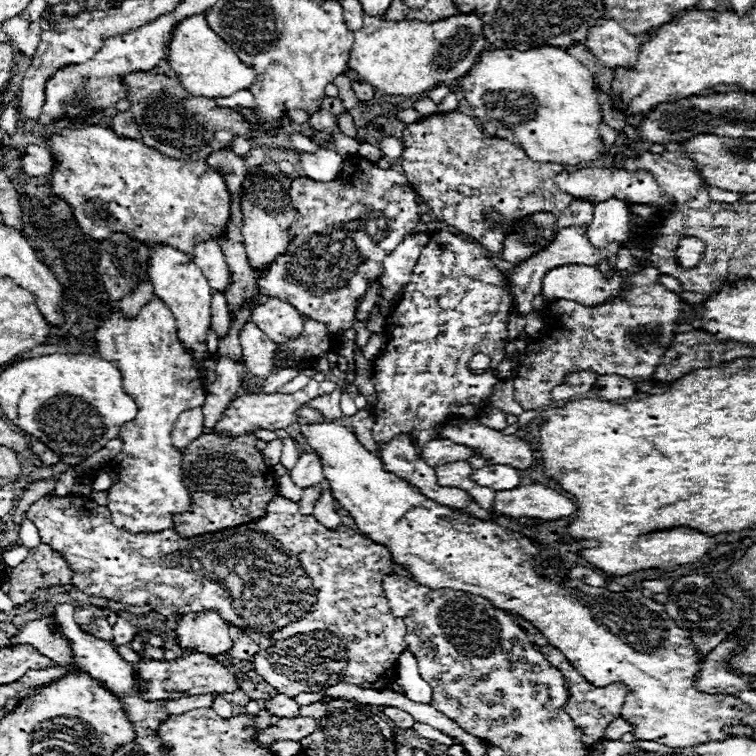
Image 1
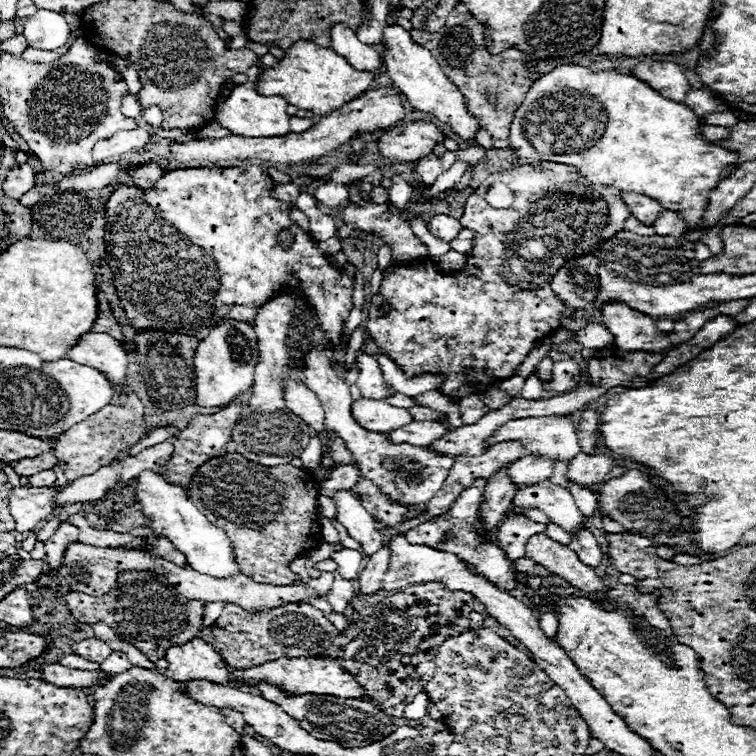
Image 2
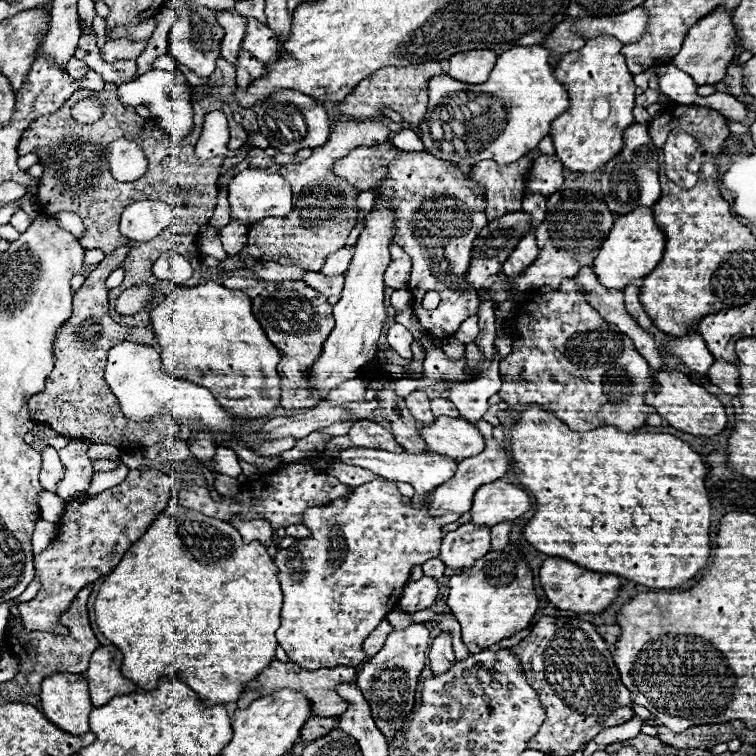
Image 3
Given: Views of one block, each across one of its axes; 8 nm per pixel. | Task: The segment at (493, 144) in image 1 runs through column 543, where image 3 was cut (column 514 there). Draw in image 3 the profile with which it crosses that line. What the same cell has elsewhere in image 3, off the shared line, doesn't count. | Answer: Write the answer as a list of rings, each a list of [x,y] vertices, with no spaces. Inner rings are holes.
[[[528,156],[512,164],[496,164],[492,160],[482,160],[470,172],[474,182],[480,182],[486,192],[486,218],[496,220],[510,212],[522,210],[522,198],[526,194],[526,174],[532,168]]]

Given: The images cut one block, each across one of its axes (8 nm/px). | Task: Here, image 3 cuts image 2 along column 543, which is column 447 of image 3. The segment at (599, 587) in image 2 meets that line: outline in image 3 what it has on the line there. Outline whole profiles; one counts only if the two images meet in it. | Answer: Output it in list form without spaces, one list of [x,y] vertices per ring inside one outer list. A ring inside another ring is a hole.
[[[472,522],[448,532],[440,546],[440,560],[450,568],[470,568],[480,556],[490,550],[490,528]]]

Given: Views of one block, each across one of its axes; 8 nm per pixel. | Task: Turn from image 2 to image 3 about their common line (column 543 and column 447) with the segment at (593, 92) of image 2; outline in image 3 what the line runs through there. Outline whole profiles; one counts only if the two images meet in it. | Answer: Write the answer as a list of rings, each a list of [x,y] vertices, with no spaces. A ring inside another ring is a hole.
[[[516,46],[498,56],[490,80],[484,84],[464,84],[450,78],[448,74],[432,78],[428,82],[428,112],[422,120],[422,142],[426,150],[436,158],[464,166],[474,166],[482,160],[510,164],[526,156],[544,136],[548,136],[552,120],[570,108],[568,92],[564,84],[554,78],[554,68],[550,66],[548,58],[550,54],[544,46]]]

